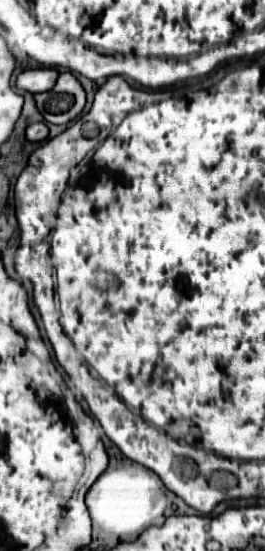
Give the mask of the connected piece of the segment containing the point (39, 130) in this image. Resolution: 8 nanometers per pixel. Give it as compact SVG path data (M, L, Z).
M40 122L40 124L28 126L26 138L28 138L30 142L42 142L42 140L46 140L46 138L48 138L48 128L46 128L46 124Z

